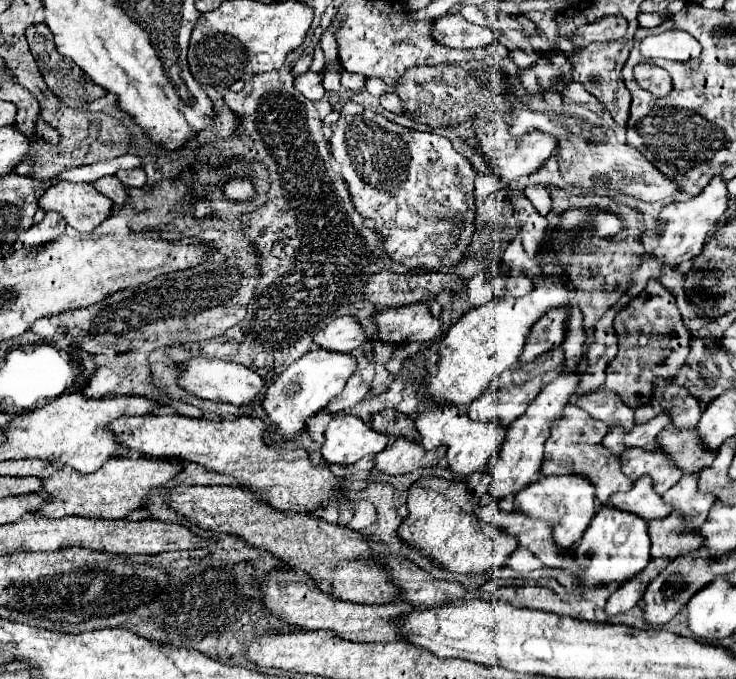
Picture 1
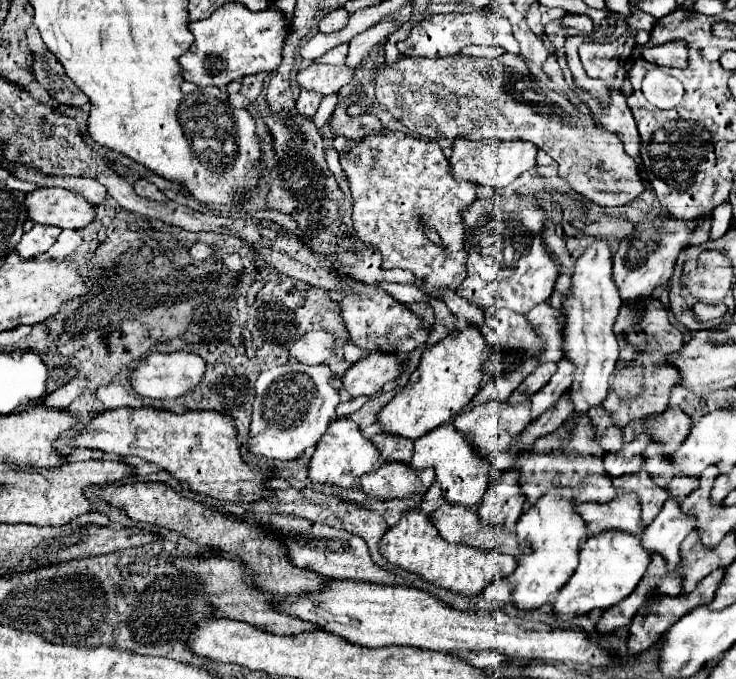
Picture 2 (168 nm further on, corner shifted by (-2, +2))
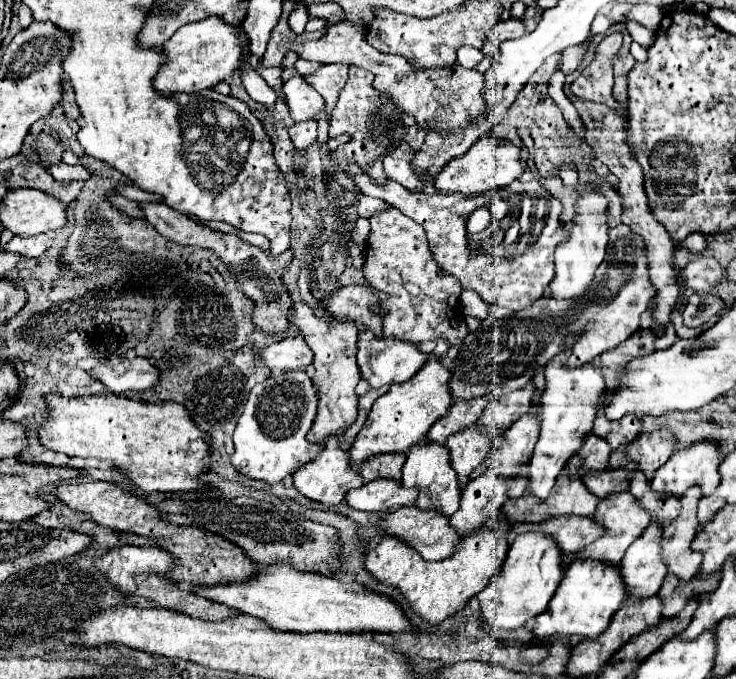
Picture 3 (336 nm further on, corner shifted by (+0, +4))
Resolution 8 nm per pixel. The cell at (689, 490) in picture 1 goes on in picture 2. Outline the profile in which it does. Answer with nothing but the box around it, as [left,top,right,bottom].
[641,497,693,571]

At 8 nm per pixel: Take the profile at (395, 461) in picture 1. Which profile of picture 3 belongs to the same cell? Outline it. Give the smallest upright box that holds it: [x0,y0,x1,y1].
[345,479,419,511]

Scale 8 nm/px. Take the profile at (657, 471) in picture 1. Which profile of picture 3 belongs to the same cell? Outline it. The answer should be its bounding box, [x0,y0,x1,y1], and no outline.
[575,491,651,565]

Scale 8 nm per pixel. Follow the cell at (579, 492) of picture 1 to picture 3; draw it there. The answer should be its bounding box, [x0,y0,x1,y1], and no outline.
[477,533,563,631]

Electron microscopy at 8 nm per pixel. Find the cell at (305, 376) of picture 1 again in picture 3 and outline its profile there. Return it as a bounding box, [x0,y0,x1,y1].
[231,371,321,485]

